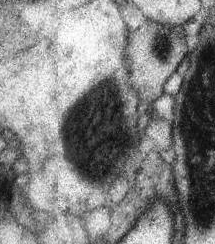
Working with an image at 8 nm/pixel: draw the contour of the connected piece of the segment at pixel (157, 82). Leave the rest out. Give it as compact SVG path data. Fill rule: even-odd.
M147 20L135 31L127 35L127 49L125 49L125 61L131 69L133 77L134 91L139 93L139 98L147 102L154 102L164 94L164 86L180 67L181 63L187 59L187 43L185 43L185 33L183 36L173 25L162 25L157 21Z

